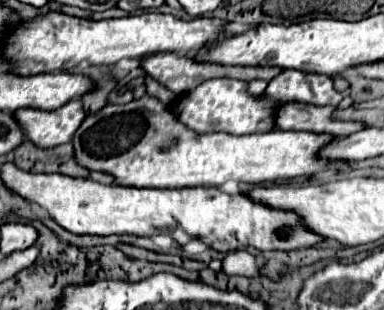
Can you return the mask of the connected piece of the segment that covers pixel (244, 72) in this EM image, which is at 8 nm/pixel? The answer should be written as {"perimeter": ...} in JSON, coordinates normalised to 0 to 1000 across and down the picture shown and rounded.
{"perimeter":[[[411,171],[411,177],[380,177],[375,190],[365,190],[365,223],[391,242],[396,255],[406,255],[417,274],[427,274],[432,287],[443,287],[458,306],[479,306],[495,300],[500,287],[510,287],[526,261],[536,255],[557,255],[557,248],[604,248],[604,255],[625,255],[625,261],[656,261],[656,255],[688,255],[703,261],[714,242],[724,242],[729,216],[589,216],[589,210],[563,210],[563,203],[510,203],[495,177],[458,177],[458,171]]]}

